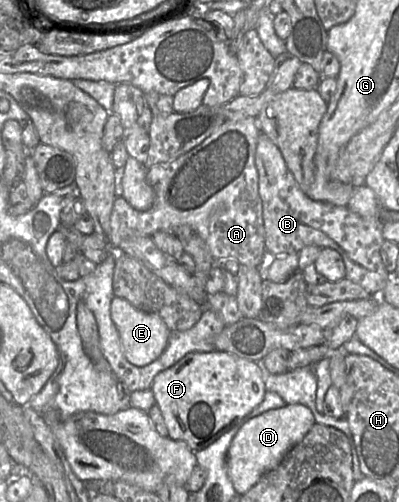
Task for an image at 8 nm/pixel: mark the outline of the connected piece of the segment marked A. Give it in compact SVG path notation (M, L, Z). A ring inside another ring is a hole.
M245 116L226 120L202 143L189 152L169 162L156 164L147 169L146 180L153 188L155 201L147 211L134 209L121 195L114 200L110 218L110 246L118 249L124 239L152 236L157 231L174 232L179 226L188 225L207 244L213 258L236 258L240 264L258 267L266 253L263 205L259 195L258 171L255 153L261 134L257 117Z

